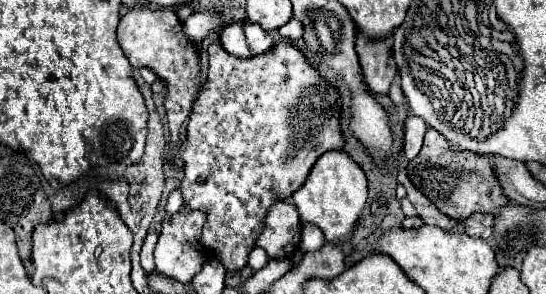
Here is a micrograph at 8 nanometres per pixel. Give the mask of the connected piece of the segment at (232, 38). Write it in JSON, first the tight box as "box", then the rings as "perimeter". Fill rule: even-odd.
{"box":[221,23,251,59],"perimeter":[[[231,23],[223,29],[223,35],[221,35],[221,45],[227,53],[231,53],[233,57],[239,57],[239,59],[249,59],[251,57],[251,51],[245,43],[245,35],[243,35],[243,29],[239,23]]]}

